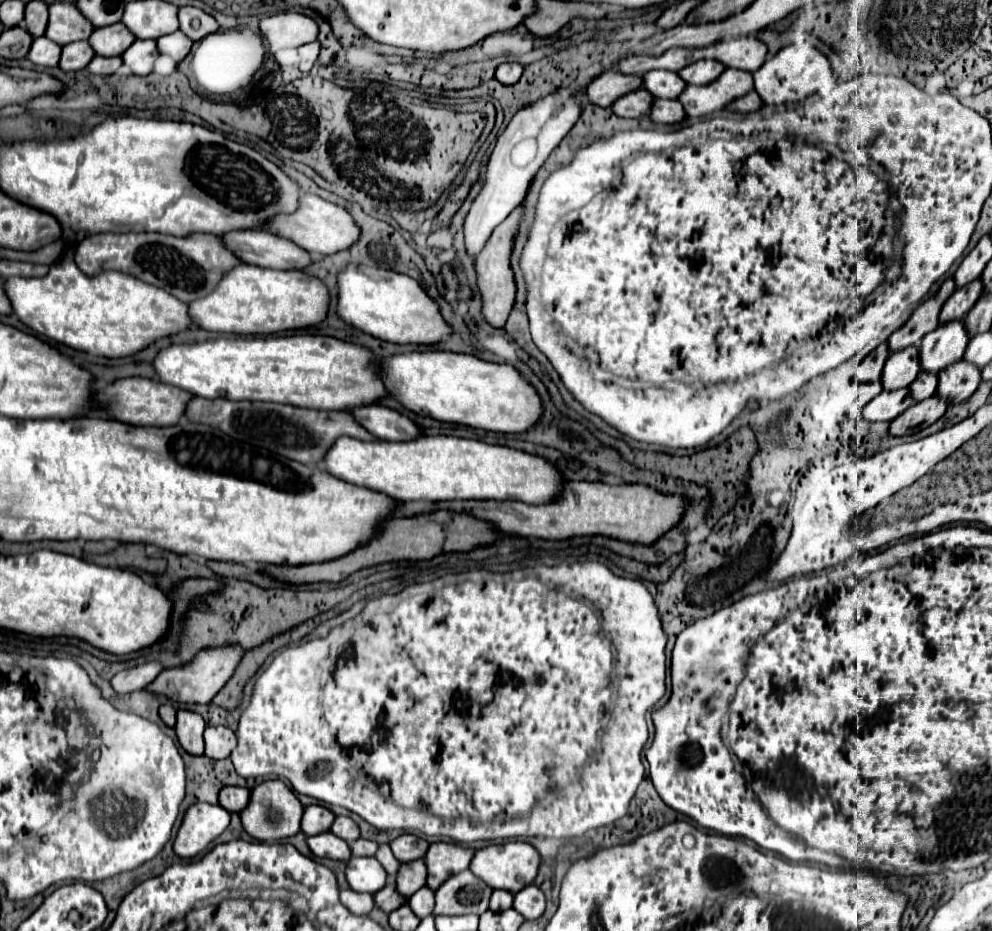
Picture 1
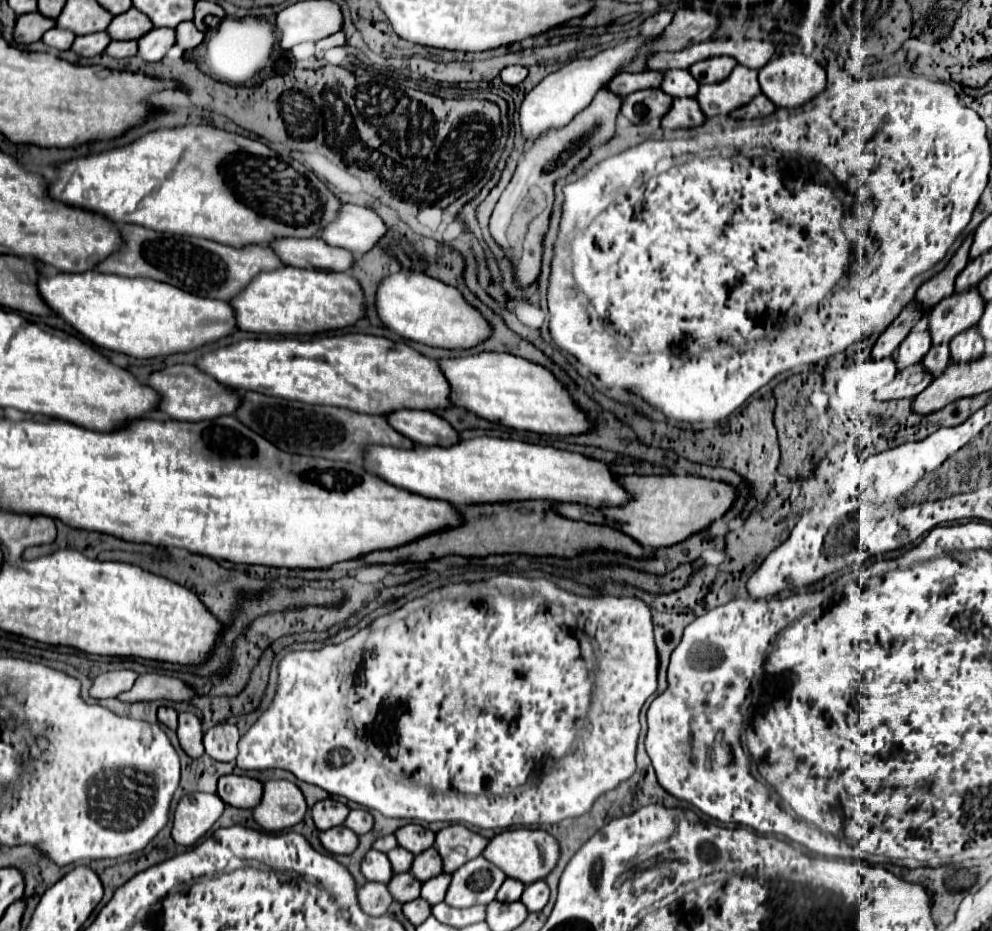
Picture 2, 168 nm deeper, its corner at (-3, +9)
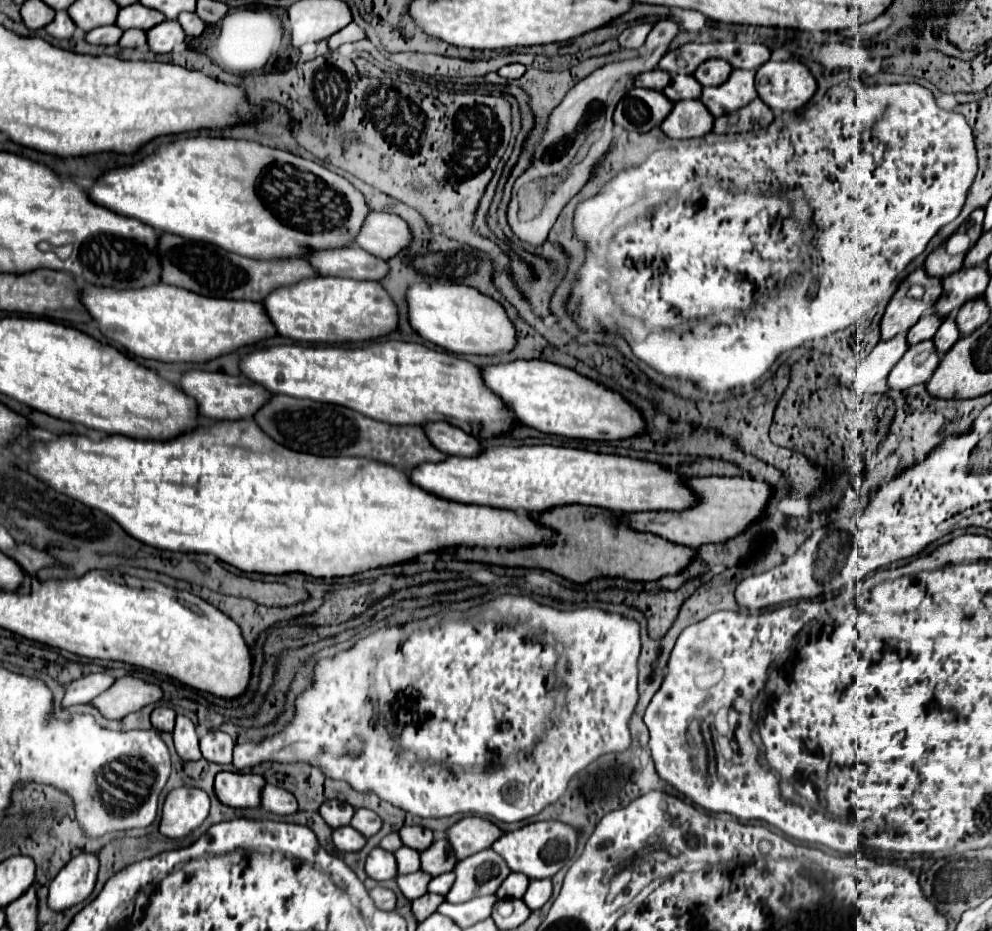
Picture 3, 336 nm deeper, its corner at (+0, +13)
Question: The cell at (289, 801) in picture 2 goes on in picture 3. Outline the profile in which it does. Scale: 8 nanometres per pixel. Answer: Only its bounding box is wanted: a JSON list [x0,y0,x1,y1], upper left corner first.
[261,785,297,815]

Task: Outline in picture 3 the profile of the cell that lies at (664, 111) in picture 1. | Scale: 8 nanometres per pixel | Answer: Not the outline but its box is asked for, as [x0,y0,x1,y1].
[661,101,713,139]

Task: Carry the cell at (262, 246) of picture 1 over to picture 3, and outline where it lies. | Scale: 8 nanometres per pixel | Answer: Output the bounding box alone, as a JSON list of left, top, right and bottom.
[307,245,389,281]

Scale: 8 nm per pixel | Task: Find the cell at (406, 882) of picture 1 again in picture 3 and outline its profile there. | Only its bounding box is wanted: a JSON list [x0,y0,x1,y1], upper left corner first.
[421,839,457,877]

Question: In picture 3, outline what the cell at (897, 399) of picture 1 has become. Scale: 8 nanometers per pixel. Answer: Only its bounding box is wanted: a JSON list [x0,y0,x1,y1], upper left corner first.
[889,341,939,389]

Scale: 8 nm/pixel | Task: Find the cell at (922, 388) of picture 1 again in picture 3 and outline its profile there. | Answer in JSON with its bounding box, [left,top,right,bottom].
[933,313,961,355]

